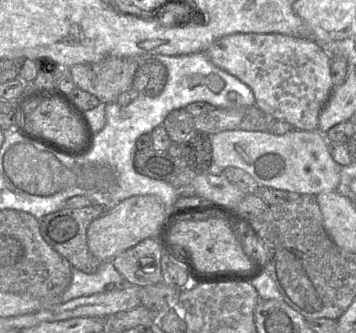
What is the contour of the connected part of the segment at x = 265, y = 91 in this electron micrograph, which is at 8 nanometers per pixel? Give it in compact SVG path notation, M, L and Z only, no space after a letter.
M236 33L216 40L205 54L214 65L245 83L253 91L255 105L274 119L285 121L298 130L318 128L319 116L334 86L330 72L331 56L316 42L282 34Z

